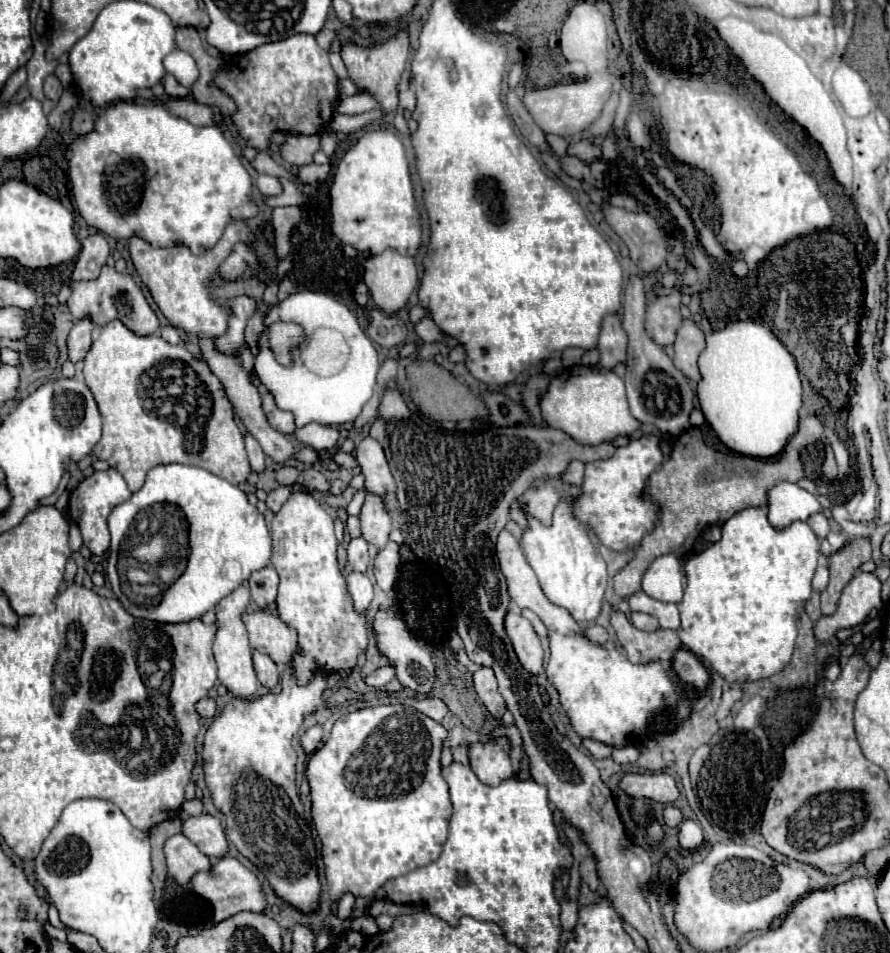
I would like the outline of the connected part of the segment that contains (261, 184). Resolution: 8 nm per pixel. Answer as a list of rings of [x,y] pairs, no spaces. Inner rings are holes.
[[[260,174],[256,180],[256,186],[264,196],[278,196],[282,192],[280,180],[276,176],[268,176],[268,174]]]

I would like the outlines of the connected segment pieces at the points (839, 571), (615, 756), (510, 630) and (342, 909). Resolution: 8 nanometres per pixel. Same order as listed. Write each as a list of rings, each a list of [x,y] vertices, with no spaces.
[[[856,540],[830,556],[830,582],[822,592],[822,614],[832,614],[836,610],[842,588],[852,580],[854,572],[868,560],[872,560],[870,540]]]
[[[620,746],[620,748],[612,750],[612,760],[618,764],[630,764],[630,762],[638,760],[638,754],[640,754],[640,750],[636,746]]]
[[[508,610],[506,620],[506,634],[512,640],[512,646],[516,650],[516,656],[520,660],[520,664],[530,672],[530,674],[538,674],[542,670],[542,646],[540,646],[540,638],[536,636],[530,620],[526,620],[522,614]]]
[[[342,894],[338,900],[338,916],[340,918],[348,918],[352,916],[352,906],[354,906],[354,896],[352,894]]]

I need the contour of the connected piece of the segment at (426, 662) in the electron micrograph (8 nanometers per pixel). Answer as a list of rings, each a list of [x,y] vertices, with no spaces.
[[[380,608],[374,616],[374,624],[372,624],[372,632],[376,636],[376,646],[380,650],[380,654],[384,658],[388,658],[388,662],[396,668],[396,678],[402,686],[406,688],[412,688],[416,692],[430,692],[432,688],[432,682],[436,678],[434,674],[434,664],[432,664],[432,658],[428,654],[426,648],[420,646],[418,638],[408,630],[406,622],[402,620],[402,616],[398,612],[392,612],[388,608]]]

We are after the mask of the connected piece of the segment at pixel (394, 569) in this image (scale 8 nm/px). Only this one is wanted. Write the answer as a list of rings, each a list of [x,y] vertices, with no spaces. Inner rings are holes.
[[[388,542],[378,556],[374,558],[374,576],[376,576],[376,584],[384,590],[390,592],[396,584],[396,574],[398,574],[398,564],[400,564],[400,556],[398,556],[398,544],[396,542]]]

